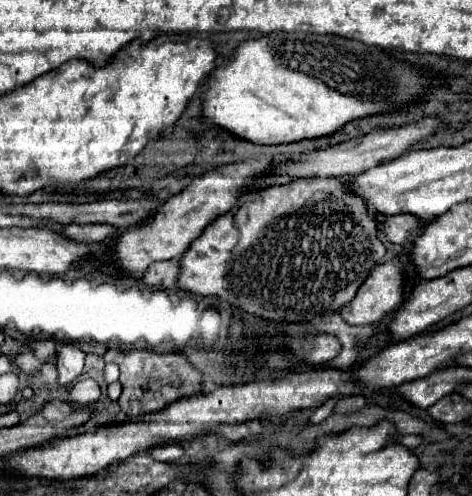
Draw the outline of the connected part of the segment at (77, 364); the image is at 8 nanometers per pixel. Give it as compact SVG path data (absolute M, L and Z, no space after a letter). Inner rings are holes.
M57 343L57 375L59 375L59 385L71 385L77 381L77 377L83 373L83 363L85 363L85 353L79 347L71 347L65 343Z

